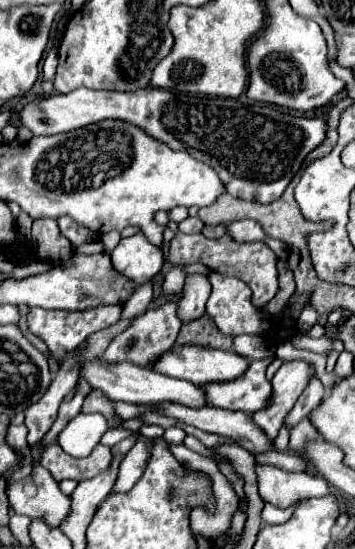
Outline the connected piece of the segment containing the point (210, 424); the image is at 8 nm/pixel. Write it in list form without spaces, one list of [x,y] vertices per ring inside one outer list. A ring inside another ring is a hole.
[[[159,402],[159,404],[145,404],[151,408],[151,412],[161,414],[161,416],[169,416],[169,418],[177,418],[179,422],[185,422],[189,426],[195,426],[203,432],[213,432],[219,436],[227,436],[233,438],[239,446],[243,446],[249,452],[265,452],[273,448],[273,442],[263,434],[261,428],[257,428],[251,418],[247,418],[245,412],[233,412],[233,410],[223,410],[223,408],[215,408],[215,406],[203,406],[199,410],[191,410],[189,406],[179,406],[175,402]]]

